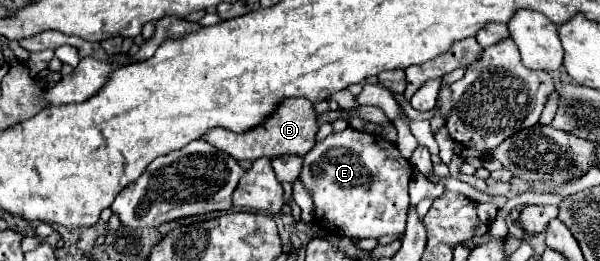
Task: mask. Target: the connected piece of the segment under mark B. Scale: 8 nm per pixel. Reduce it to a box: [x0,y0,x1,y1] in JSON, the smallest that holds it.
[204,98,318,162]

